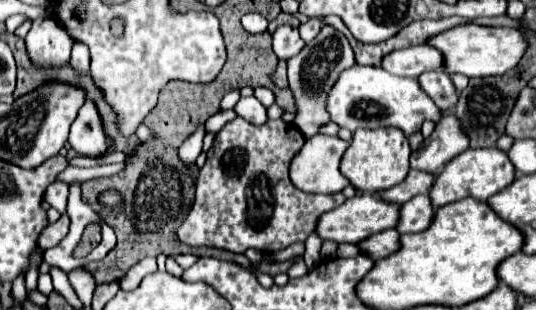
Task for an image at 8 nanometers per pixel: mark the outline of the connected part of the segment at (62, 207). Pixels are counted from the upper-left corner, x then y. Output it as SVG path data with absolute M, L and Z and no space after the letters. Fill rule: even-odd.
M56 180L56 182L52 182L52 184L48 186L48 190L46 190L46 194L44 194L44 200L46 200L52 208L56 208L58 212L66 212L68 188L70 188L70 186L68 186L66 182Z

